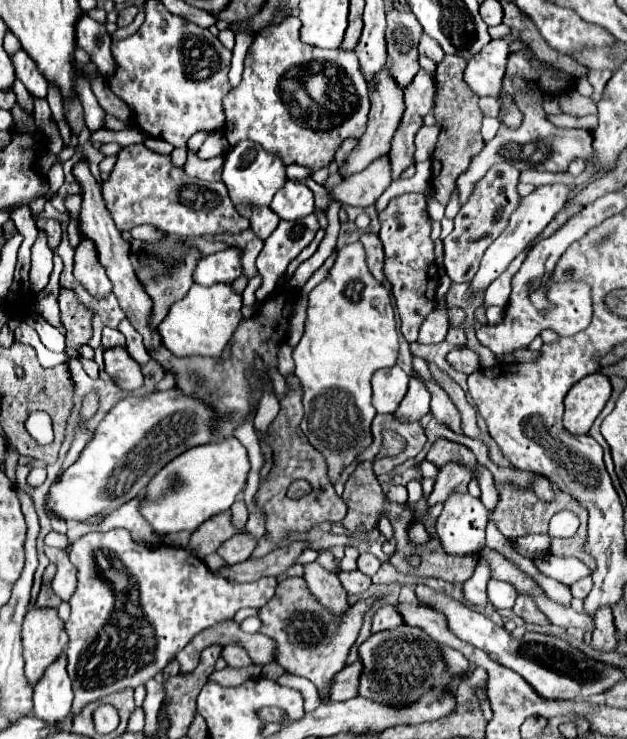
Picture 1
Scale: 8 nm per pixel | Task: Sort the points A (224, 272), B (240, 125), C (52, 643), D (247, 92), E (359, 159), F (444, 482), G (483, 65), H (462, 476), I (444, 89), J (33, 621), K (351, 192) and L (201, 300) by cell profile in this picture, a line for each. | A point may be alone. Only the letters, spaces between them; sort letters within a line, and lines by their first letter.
A
B D
C J
E
F H
G
I
K
L

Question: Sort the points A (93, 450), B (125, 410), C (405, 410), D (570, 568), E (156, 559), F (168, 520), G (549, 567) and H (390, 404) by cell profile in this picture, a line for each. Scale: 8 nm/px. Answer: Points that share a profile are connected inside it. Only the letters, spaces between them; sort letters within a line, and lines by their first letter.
A B
C
D G
E
F
H

